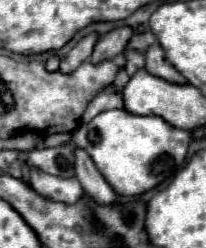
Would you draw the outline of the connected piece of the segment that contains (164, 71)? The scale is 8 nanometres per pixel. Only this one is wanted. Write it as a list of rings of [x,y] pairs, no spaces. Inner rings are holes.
[[[154,43],[146,51],[146,71],[156,77],[162,77],[170,83],[186,83],[186,77],[182,73],[178,73],[176,67],[166,59],[166,55],[158,43]]]

